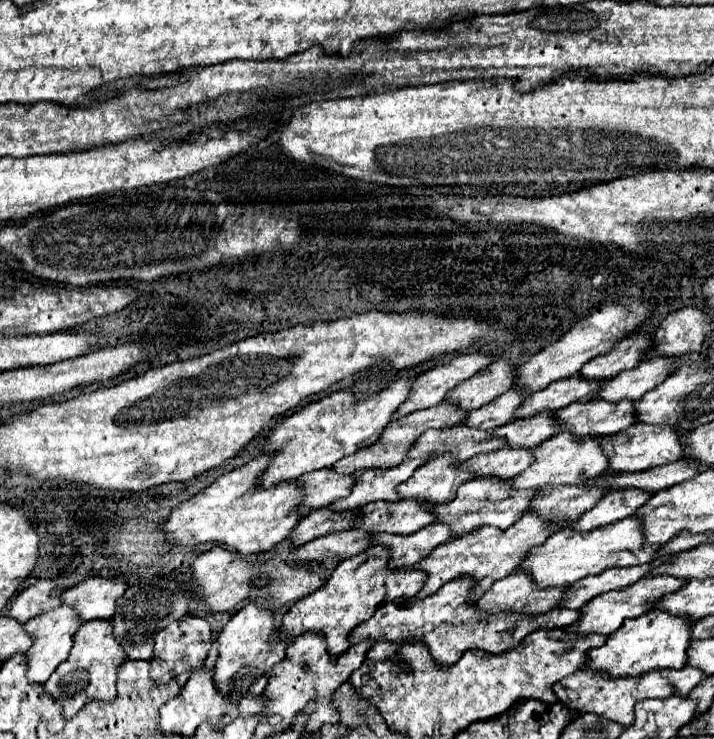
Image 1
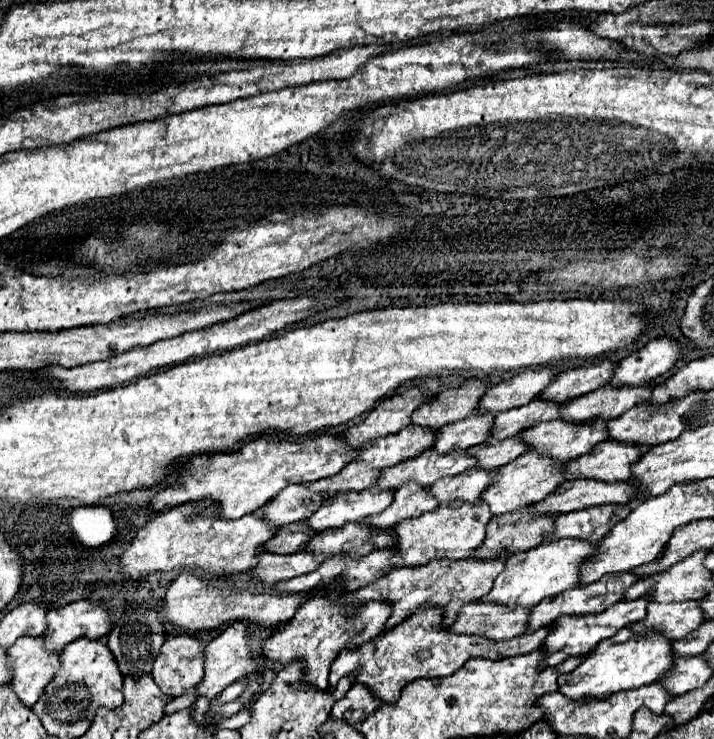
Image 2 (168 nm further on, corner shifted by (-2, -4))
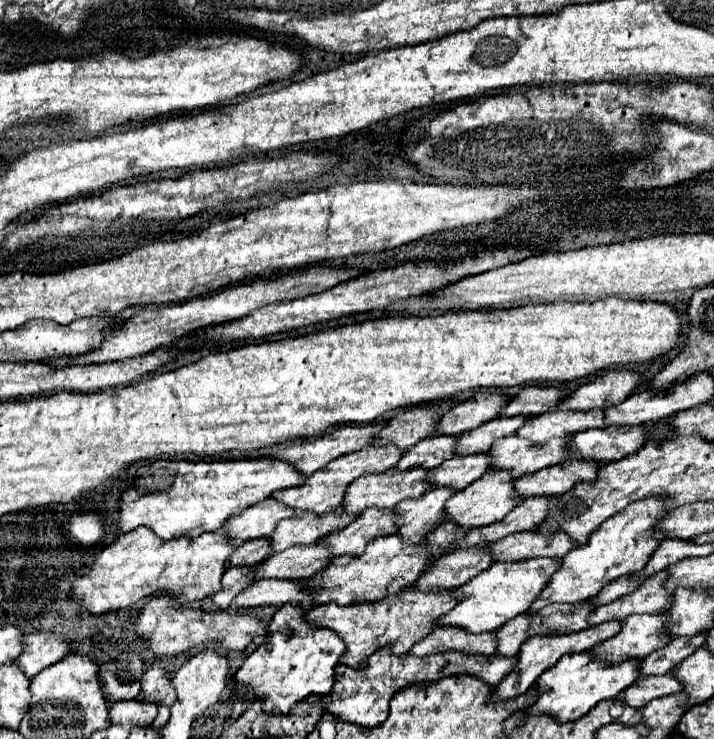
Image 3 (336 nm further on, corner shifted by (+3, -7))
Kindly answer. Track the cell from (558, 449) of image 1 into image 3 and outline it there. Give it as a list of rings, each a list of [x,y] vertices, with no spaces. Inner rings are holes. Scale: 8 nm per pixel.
[[[489,469],[489,475],[483,475],[481,479],[477,479],[463,491],[457,491],[457,495],[453,495],[453,499],[449,499],[449,503],[447,503],[449,519],[457,519],[457,523],[461,523],[463,527],[483,527],[483,525],[497,523],[509,511],[513,511],[513,507],[517,503],[523,501],[523,497],[517,495],[517,491],[513,491],[513,481],[515,479],[509,471]]]

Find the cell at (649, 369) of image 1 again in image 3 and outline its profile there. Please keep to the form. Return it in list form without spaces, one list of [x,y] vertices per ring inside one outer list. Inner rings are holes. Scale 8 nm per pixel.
[[[591,409],[591,411],[547,411],[543,415],[533,417],[533,423],[525,423],[517,435],[531,439],[533,443],[547,443],[547,439],[553,437],[567,437],[569,433],[603,427],[605,411],[603,409]]]

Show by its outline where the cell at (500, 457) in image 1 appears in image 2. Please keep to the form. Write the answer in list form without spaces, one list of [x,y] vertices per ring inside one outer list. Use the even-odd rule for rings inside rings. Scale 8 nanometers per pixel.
[[[470,468],[468,472],[462,472],[458,476],[436,480],[428,488],[428,492],[440,504],[450,504],[450,508],[458,508],[458,504],[462,502],[476,502],[494,476],[496,476],[496,470]]]

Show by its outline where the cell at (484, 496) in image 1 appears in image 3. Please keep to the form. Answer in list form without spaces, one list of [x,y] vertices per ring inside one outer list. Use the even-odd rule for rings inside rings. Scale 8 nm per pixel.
[[[445,521],[437,525],[433,531],[425,535],[425,539],[419,545],[405,543],[401,535],[385,535],[373,539],[365,553],[359,557],[341,555],[331,559],[329,567],[321,571],[321,575],[313,575],[313,579],[307,579],[309,587],[317,587],[319,595],[315,597],[315,603],[329,603],[335,601],[339,605],[349,605],[353,601],[377,601],[389,595],[395,595],[399,589],[413,585],[435,559],[439,559],[447,549],[451,549],[457,541],[461,541],[465,535],[465,529],[457,525],[455,521]]]

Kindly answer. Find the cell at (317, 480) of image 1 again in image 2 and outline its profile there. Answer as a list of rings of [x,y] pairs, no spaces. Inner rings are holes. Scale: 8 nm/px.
[[[292,484],[286,486],[286,490],[278,492],[278,496],[274,496],[274,500],[270,500],[270,504],[264,504],[264,508],[258,512],[270,526],[278,530],[284,524],[310,518],[320,508],[320,502],[320,494],[310,492],[302,484]]]

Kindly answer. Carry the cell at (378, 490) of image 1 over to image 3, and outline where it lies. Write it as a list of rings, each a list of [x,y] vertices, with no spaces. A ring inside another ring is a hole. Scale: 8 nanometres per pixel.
[[[337,507],[325,515],[317,515],[313,511],[299,511],[291,519],[283,519],[271,535],[273,549],[283,551],[293,545],[311,545],[321,541],[333,531],[349,525],[357,515]]]

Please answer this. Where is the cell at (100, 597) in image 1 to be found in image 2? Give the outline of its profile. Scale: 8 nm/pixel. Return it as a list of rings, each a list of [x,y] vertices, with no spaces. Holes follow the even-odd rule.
[[[78,600],[64,608],[50,610],[46,614],[46,650],[62,652],[66,644],[78,638],[98,640],[110,630],[110,612],[90,600]]]

